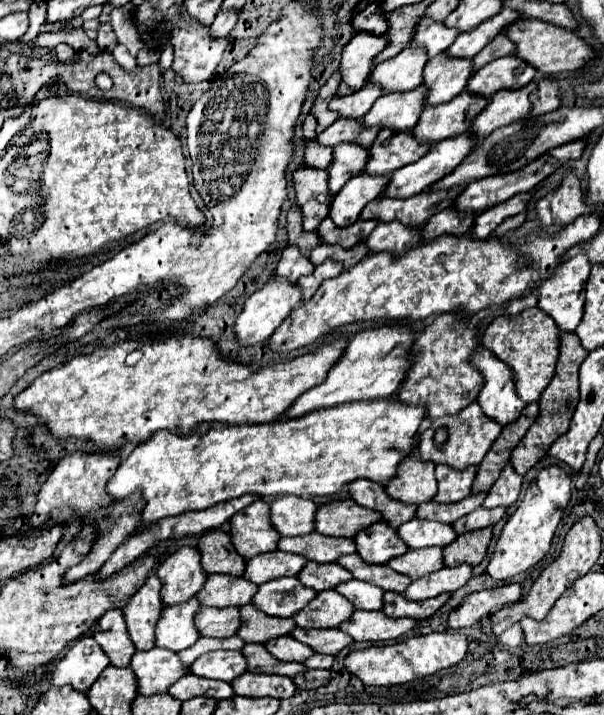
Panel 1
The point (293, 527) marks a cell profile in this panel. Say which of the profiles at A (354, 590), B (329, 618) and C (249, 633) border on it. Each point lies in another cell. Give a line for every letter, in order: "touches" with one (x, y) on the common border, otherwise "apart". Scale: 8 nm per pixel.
A: apart
B: apart
C: apart

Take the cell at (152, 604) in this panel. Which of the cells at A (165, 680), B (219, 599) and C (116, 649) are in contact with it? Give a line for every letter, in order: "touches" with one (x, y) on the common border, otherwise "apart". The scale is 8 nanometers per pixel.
A: touches (146, 650)
B: apart
C: touches (128, 630)

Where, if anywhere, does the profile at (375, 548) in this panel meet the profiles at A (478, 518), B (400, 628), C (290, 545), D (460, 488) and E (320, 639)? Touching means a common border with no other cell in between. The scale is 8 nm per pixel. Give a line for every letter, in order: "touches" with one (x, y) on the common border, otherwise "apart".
A: apart
B: apart
C: touches (355, 544)
D: apart
E: apart

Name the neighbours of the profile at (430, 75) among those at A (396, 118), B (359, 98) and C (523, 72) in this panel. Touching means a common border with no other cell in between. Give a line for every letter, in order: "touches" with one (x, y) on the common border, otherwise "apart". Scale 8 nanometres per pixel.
A: touches (423, 97)
B: apart
C: touches (467, 80)

